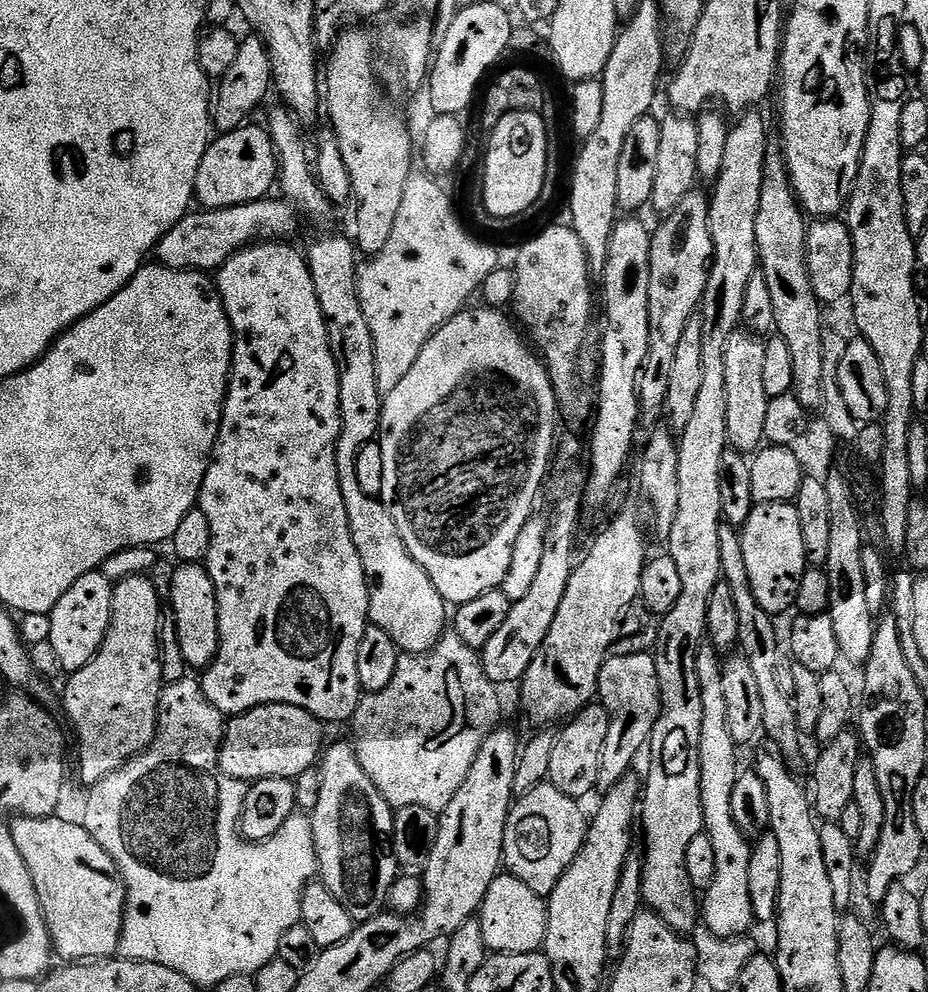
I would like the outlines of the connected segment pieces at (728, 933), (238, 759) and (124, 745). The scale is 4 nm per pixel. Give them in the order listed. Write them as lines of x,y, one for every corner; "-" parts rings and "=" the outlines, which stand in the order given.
705,642
700,645
700,653
696,659
698,662
698,686
702,690
702,736
698,742
698,766
700,767
700,798
702,800
702,814
704,815
703,835
710,838
714,846
714,879
705,889
702,898
702,922
715,936
720,938
743,937
751,924
754,924
755,916
750,901
750,860
753,845
742,830
738,828
734,816
731,814
730,798
734,791
738,767
736,768
736,752
738,746
734,738
730,738
730,726
726,722
726,689
722,687
724,666
721,653
=
263,704
231,717
220,744
220,770
224,775
255,782
266,778
295,780
298,774
317,767
325,747
325,725
305,708
289,704
=
147,575
135,576
134,578
126,578
114,585
112,589
112,617
110,618
110,626
108,627
106,638
98,650
98,654
89,664
82,666
82,670
71,673
67,677
68,685
64,688
64,712
68,715
68,720
72,723
73,730
76,731
76,744
80,747
80,780
85,786
102,782
102,778
114,774
114,770
121,768
126,761
133,760
140,752
145,752
151,746
152,739
156,736
156,718
160,711
160,693
164,684
164,671
160,665
160,629
162,627
160,600
162,604
162,592
161,589
159,592
148,579

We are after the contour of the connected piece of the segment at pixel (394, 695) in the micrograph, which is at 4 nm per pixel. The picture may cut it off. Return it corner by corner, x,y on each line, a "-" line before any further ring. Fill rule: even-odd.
445,634
428,652
413,656
401,655
398,670
394,670
394,679
391,680
390,686
386,686
386,690
381,692
367,693
361,699
360,704
356,707
356,715
350,721
352,732
356,735
356,740
354,739
356,757
358,762
362,762
362,770
366,770
366,774
370,774
370,782
374,782
374,786
378,786
382,798
386,798
386,802
392,805
393,809
423,806
424,809
439,814
446,810
446,806
450,806
454,794
458,794
462,782
466,782
466,774
470,774
470,766
474,766
474,758
478,756
482,742
486,742
488,735
501,723
500,696
496,692
499,692
497,685
493,684
490,677
485,674
484,662
478,655
477,649
466,646
466,642
462,642
462,638
458,638
455,634

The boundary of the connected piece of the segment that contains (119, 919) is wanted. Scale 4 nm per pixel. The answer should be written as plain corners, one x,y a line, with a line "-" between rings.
62,816
15,817
10,824
14,846
30,870
55,955
64,962
99,962
115,957
128,901
124,879
114,858
94,842
83,823
75,824

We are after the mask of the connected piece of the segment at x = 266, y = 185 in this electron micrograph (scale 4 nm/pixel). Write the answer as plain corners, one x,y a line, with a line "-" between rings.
249,122
243,128
235,128
233,132
217,135
209,143
206,154
202,158
202,166
198,166
194,200
201,209
229,208
239,204
249,204
255,200
265,199
271,193
268,191
277,187
279,174
280,163
276,160
276,147
267,127
260,125
259,128
256,122

